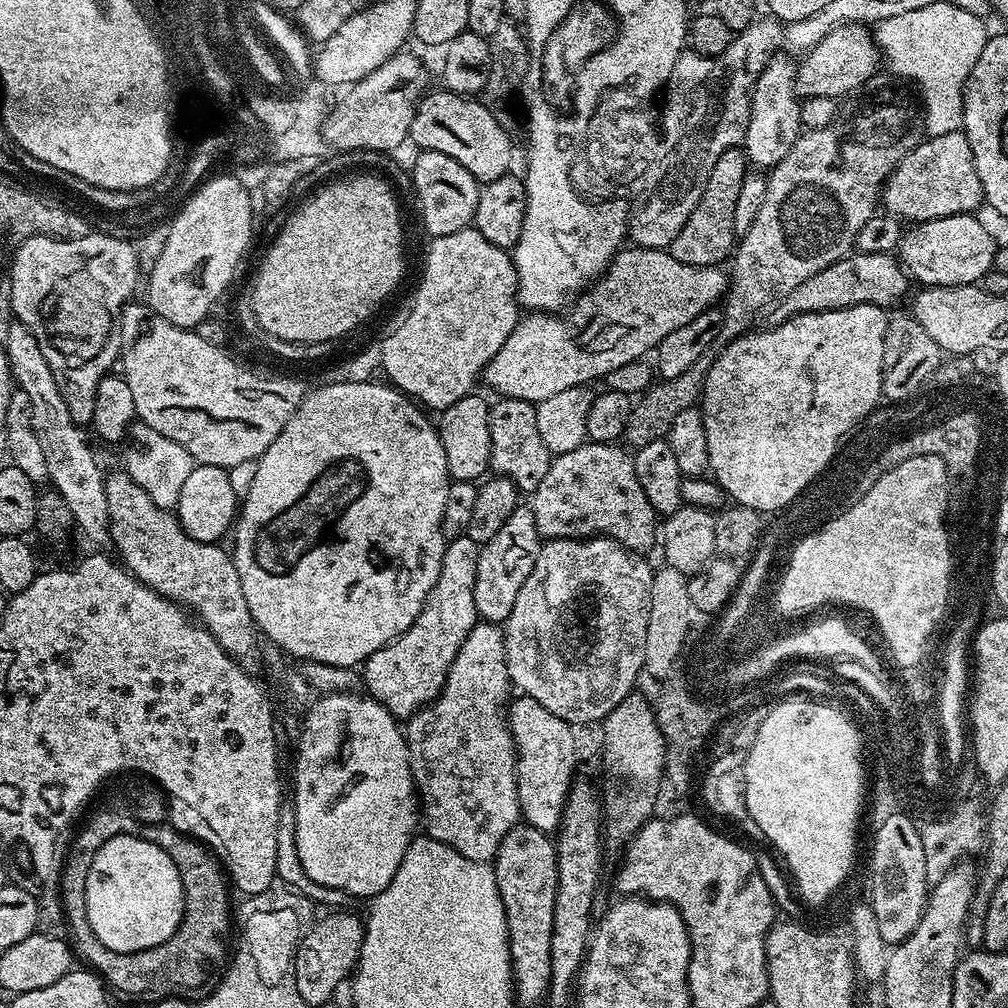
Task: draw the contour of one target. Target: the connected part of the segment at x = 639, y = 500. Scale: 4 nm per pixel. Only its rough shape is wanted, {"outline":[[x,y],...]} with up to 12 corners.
{"outline":[[619,443],[553,456],[530,493],[549,540],[658,540],[658,513]]}

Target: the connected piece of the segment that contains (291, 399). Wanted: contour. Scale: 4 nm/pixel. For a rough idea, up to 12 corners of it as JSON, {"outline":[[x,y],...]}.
{"outline":[[157,312],[120,322],[137,417],[196,464],[259,460],[306,395]]}

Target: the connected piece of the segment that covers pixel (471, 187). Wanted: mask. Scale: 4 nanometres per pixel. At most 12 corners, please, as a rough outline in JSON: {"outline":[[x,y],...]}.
{"outline":[[417,151],[412,192],[429,237],[469,227],[481,181],[447,154]]}

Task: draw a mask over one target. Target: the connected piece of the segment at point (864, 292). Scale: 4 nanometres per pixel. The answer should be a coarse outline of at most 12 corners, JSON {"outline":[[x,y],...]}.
{"outline":[[853,251],[771,309],[798,314],[855,304],[892,310],[910,277],[895,255]]}

